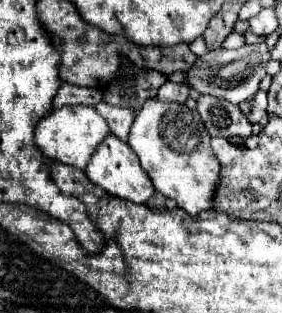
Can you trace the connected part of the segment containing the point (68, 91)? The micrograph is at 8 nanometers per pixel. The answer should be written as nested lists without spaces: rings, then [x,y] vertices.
[[[61,81],[61,87],[53,99],[53,107],[63,107],[63,105],[91,105],[101,101],[101,91],[91,89],[91,87],[79,87],[67,81]]]

